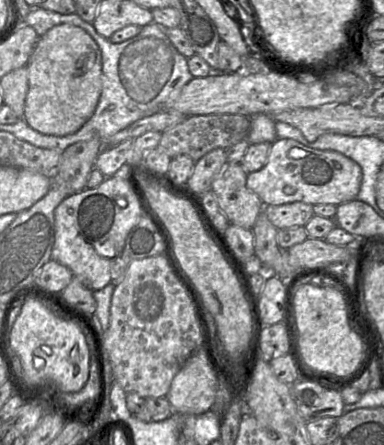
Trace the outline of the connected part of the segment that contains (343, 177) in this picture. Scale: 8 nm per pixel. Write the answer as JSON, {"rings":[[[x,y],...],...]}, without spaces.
{"rings":[[[277,138],[270,147],[267,163],[258,171],[247,174],[246,185],[256,193],[265,205],[283,205],[304,202],[311,205],[334,204],[336,206],[356,199],[362,182],[362,168],[347,156],[332,150],[307,147],[293,139]]]}

